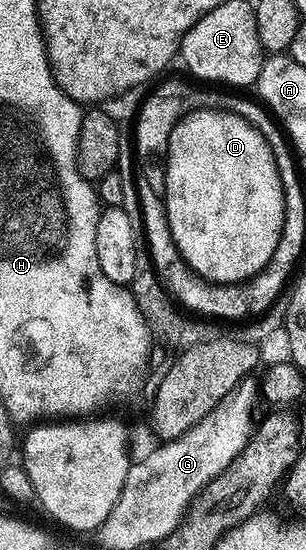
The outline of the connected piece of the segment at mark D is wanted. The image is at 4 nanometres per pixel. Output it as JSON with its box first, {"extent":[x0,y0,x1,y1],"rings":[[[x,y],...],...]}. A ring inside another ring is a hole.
{"extent":[164,109,285,285],"rings":[[[220,109],[204,110],[188,111],[179,120],[175,128],[172,129],[172,135],[169,137],[166,175],[164,177],[164,193],[166,195],[165,202],[167,204],[167,216],[169,217],[169,229],[173,233],[173,241],[181,253],[181,257],[187,262],[187,266],[203,279],[208,279],[210,283],[223,283],[226,285],[245,283],[248,279],[252,279],[258,271],[265,269],[265,265],[269,265],[269,261],[273,257],[273,249],[277,249],[277,241],[281,241],[283,218],[285,217],[281,177],[277,173],[277,161],[273,161],[273,153],[269,149],[265,137],[261,137],[261,133],[256,127],[249,125],[239,115],[235,115],[231,111]]]}

